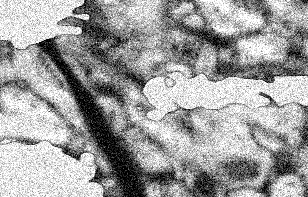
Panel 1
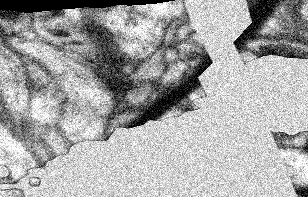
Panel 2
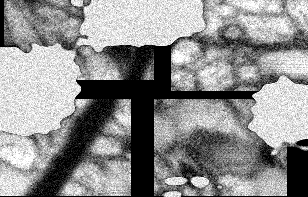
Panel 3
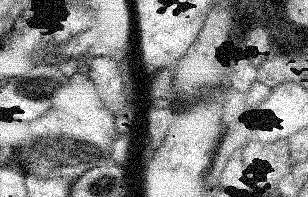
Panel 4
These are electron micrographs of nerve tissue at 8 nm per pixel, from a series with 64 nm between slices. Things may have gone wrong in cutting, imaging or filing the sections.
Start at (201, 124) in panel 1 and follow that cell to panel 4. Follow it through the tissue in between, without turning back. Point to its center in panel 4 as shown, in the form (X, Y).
(105, 72)

